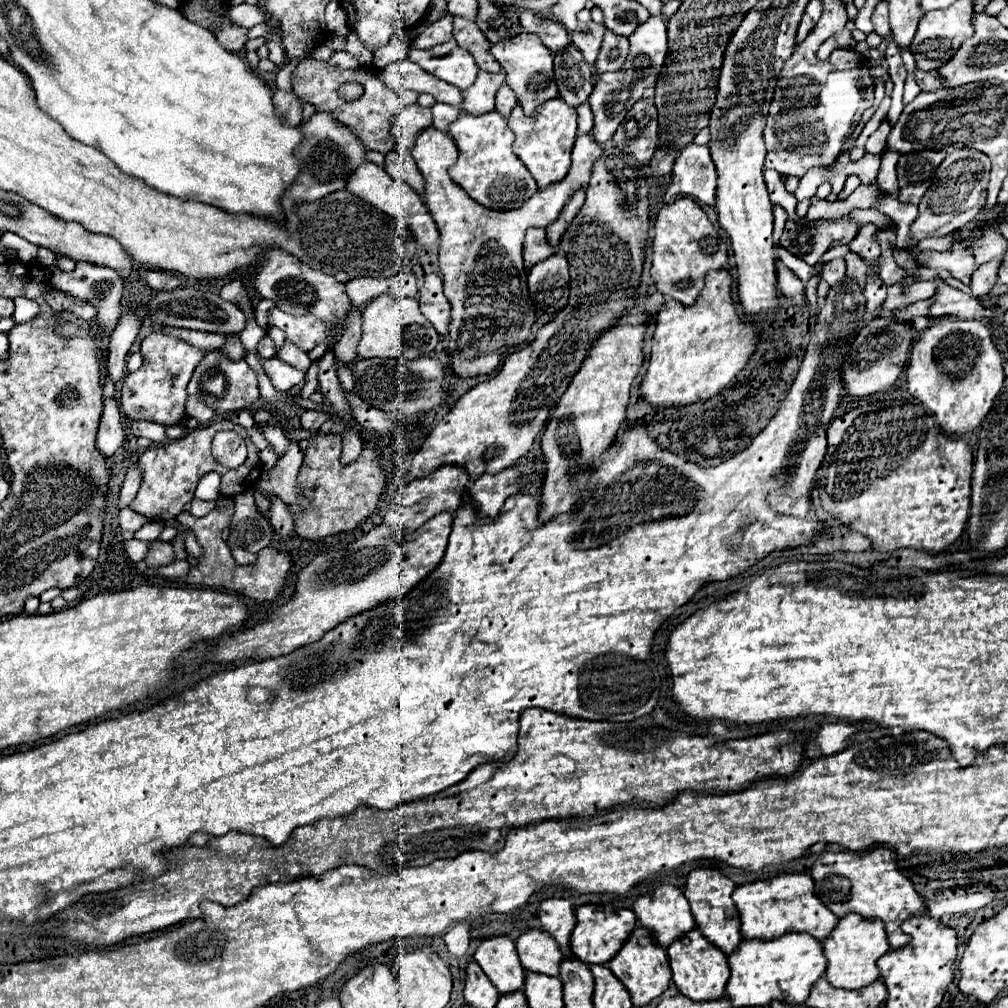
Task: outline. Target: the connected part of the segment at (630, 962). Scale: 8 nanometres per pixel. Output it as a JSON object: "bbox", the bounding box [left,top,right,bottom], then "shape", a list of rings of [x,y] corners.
{"bbox":[607,924,671,1006],"shape":[[[641,924],[635,926],[635,930],[625,940],[623,948],[617,952],[617,956],[607,964],[607,968],[625,984],[625,988],[631,994],[631,1002],[635,1006],[645,1006],[657,996],[661,996],[671,982],[671,968],[667,962],[667,950],[657,944],[653,934],[643,928]]]}

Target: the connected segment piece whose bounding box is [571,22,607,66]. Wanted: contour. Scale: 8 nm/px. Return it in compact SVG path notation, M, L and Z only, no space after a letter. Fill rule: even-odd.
M585 22L579 24L575 32L571 32L571 44L575 48L579 48L585 56L585 60L593 66L597 60L597 52L601 48L601 40L605 34L605 26L603 24L595 24L595 22Z

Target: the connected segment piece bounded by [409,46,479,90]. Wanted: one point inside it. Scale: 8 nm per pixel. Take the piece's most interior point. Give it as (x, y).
(458, 68)

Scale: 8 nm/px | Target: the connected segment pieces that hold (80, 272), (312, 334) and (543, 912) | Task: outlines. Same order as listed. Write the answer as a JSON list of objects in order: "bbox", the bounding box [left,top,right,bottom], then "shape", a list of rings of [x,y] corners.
[{"bbox":[49,262,125,334],"shape":[[[77,262],[73,272],[61,272],[53,264],[53,266],[49,266],[49,280],[55,290],[71,294],[71,296],[91,304],[97,310],[95,324],[101,334],[111,332],[117,326],[119,312],[121,312],[121,298],[125,292],[125,280],[113,268],[105,268],[105,266],[97,266],[97,264],[89,264],[89,262]]]},{"bbox":[267,308,325,352],"shape":[[[271,308],[267,324],[287,332],[287,340],[299,346],[303,352],[313,350],[325,338],[325,326],[315,316],[293,316],[281,312],[279,308]]]},{"bbox":[537,898,575,958],"shape":[[[547,898],[539,904],[537,914],[539,914],[539,920],[541,920],[541,928],[545,932],[553,934],[553,938],[561,946],[565,958],[571,958],[569,936],[571,936],[571,930],[575,928],[573,906],[563,898]]]}]

